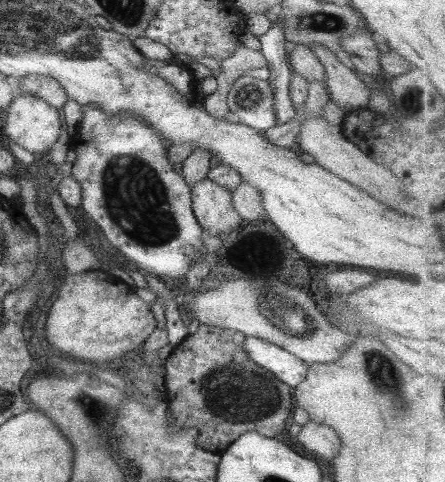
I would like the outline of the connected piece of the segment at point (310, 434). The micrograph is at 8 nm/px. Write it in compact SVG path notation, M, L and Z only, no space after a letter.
M307 421L297 434L297 442L317 456L331 461L339 453L340 440L334 430L323 424Z

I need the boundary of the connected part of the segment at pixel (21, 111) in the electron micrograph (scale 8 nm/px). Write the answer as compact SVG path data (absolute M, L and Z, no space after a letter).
M21 92L5 111L7 118L2 130L21 148L45 155L55 144L61 130L59 110L50 108L46 102L28 92Z

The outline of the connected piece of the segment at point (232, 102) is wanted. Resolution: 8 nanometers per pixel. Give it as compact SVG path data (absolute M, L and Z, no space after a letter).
M241 75L231 85L226 96L233 123L241 123L258 131L277 124L273 116L273 91L269 83L250 75Z

